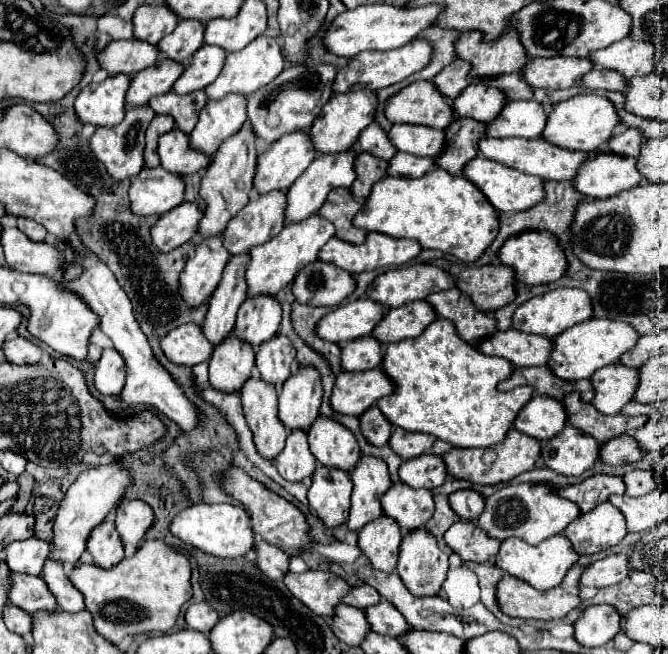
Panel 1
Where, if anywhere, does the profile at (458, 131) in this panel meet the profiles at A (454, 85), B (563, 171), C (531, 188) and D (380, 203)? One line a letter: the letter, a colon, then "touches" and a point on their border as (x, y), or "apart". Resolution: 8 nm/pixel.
A: apart
B: touches (477, 144)
C: touches (467, 163)
D: touches (446, 171)

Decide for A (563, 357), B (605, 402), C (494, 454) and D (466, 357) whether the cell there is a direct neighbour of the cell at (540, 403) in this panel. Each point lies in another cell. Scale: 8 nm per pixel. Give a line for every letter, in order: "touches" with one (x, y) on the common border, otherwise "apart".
A: apart
B: apart
C: touches (526, 434)
D: touches (520, 410)

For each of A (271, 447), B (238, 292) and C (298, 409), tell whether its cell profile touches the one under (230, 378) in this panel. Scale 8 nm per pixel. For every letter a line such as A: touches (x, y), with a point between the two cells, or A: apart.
A: touches (244, 383)
B: touches (224, 340)
C: apart

